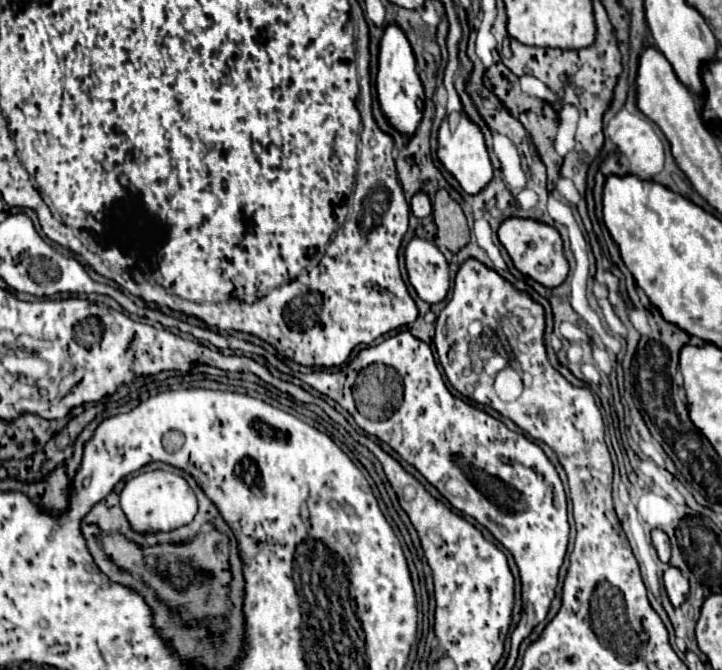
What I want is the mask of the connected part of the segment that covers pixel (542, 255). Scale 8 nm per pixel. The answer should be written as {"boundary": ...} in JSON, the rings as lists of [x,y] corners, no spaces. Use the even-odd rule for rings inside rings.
{"boundary":[[[509,217],[499,227],[499,241],[507,249],[509,257],[513,259],[515,267],[521,273],[529,275],[531,279],[539,281],[545,287],[557,287],[565,281],[565,277],[569,273],[569,263],[563,253],[563,239],[555,227],[535,221],[535,219]]]}

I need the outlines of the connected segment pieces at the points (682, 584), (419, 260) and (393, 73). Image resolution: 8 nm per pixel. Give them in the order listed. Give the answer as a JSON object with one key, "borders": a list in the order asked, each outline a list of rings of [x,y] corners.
{"borders":[[[[669,567],[663,573],[663,581],[665,581],[665,589],[667,589],[667,595],[669,595],[671,603],[675,607],[679,607],[687,599],[687,595],[689,595],[689,581],[687,581],[687,577],[683,577],[683,573],[677,567]]],[[[413,237],[405,249],[405,267],[419,299],[430,305],[445,299],[451,283],[449,265],[431,241]]],[[[389,23],[383,31],[383,39],[379,45],[379,73],[377,73],[377,95],[383,113],[391,121],[391,125],[405,137],[411,137],[423,115],[423,85],[415,69],[417,61],[413,49],[409,45],[407,35],[397,23]]]]}

